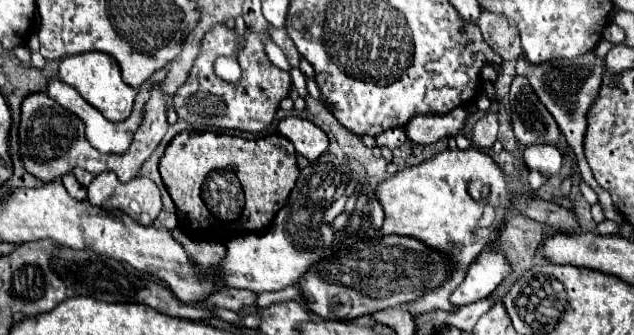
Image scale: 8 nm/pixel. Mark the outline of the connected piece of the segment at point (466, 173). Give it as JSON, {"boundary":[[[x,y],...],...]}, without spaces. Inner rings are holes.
{"boundary":[[[479,148],[443,150],[439,156],[433,156],[413,168],[399,170],[395,176],[381,182],[377,186],[377,196],[385,210],[383,234],[419,238],[431,244],[431,248],[439,248],[441,252],[451,252],[451,256],[455,256],[455,276],[451,276],[449,284],[443,284],[443,288],[411,302],[409,312],[417,316],[435,308],[447,312],[457,310],[449,302],[451,292],[463,282],[467,266],[495,240],[505,222],[505,212],[511,206],[511,192],[505,186],[501,166]],[[473,180],[481,180],[489,188],[489,198],[485,202],[479,202],[469,194],[469,184]]]}

